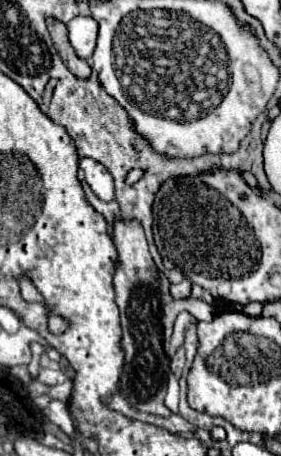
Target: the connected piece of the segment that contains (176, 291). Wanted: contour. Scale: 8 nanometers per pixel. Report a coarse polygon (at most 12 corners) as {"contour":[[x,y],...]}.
{"contour":[[191,282],[171,286],[173,298],[189,298]]}

